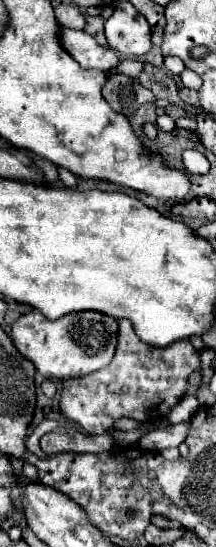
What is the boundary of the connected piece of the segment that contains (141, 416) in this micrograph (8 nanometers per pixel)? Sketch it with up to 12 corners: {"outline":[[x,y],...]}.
{"outline":[[127,318],[109,366],[67,380],[89,434],[165,418],[199,368],[189,340],[145,346]]}

